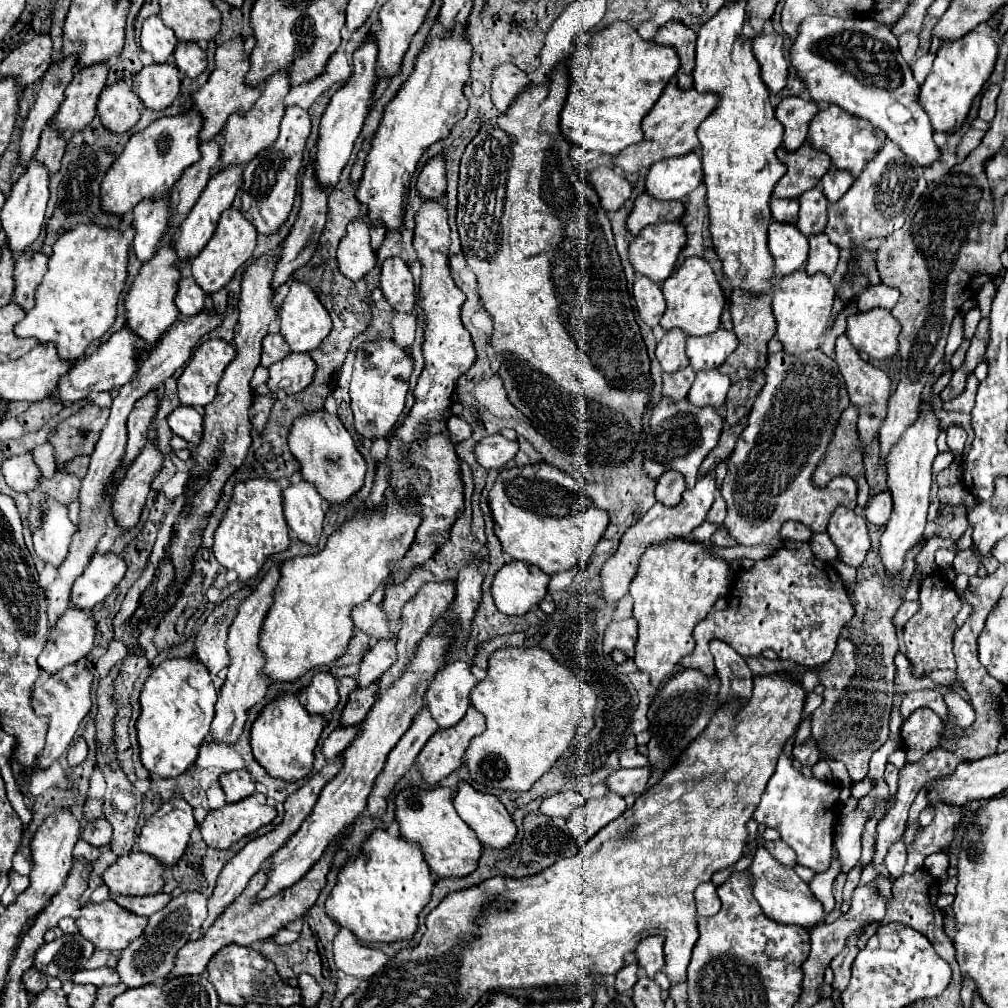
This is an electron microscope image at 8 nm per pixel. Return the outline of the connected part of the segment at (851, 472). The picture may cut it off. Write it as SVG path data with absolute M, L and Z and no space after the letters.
M850 405L842 417L838 419L838 425L834 429L834 437L826 449L824 459L818 463L814 471L814 485L826 487L826 483L836 475L848 475L858 483L858 503L864 509L868 503L868 483L864 473L864 457L860 453L858 445L858 433L854 433L854 425L858 421L858 409Z

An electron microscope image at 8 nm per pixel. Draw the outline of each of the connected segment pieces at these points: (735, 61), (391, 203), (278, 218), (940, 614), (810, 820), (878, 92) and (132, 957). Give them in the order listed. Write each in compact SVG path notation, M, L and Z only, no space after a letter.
M736 1L736 5L724 5L712 19L702 23L696 41L696 65L692 77L696 91L716 93L720 99L710 117L698 127L712 245L722 261L726 281L734 289L760 295L772 289L774 277L774 261L768 251L766 235L768 225L772 223L770 197L774 185L786 173L786 165L776 157L784 129L774 117L770 95L784 89L788 61L784 59L782 35L778 33L770 35L764 31L752 41L750 49L750 41L740 39L744 21L746 7L742 1Z
M454 33L430 35L430 39L424 43L424 47L420 49L416 61L414 61L412 75L402 83L396 97L384 107L384 115L382 115L380 127L372 139L372 149L366 157L364 177L360 181L360 189L356 195L358 201L368 207L368 215L372 217L374 223L380 221L386 229L398 229L402 225L404 197L410 189L410 179L412 179L412 173L416 171L418 159L422 157L422 153L428 149L430 143L444 139L450 133L452 125L458 123L466 115L468 101L462 93L462 87L470 79L470 69L468 69L470 57L472 57L472 45L464 37L454 37Z
M286 107L286 113L280 123L280 135L254 161L244 167L244 185L242 185L242 215L258 229L262 235L272 235L288 219L294 197L296 197L296 175L302 167L302 155L306 139L310 135L310 115L300 107Z
M940 571L926 575L920 583L920 609L904 625L906 657L912 669L916 669L916 677L924 677L936 669L956 669L952 653L952 637L958 629L954 625L954 617L958 615L958 611L960 611L960 599L952 589L952 583Z
M786 755L778 757L778 767L768 781L760 805L754 811L754 821L758 825L776 829L784 843L788 843L796 855L798 865L822 873L830 867L832 857L832 837L836 817L840 817L840 785L834 781L820 781L816 777L804 777L792 767Z
M810 15L802 19L798 27L798 35L790 47L790 65L794 67L796 75L804 81L814 101L836 103L848 113L868 119L874 127L882 129L888 135L888 139L894 141L908 157L918 161L920 167L930 167L940 159L940 149L932 139L934 129L930 125L926 111L918 103L920 87L912 77L910 65L902 59L898 51L898 39L884 25L878 25L876 21L862 19L862 17L840 19L830 15Z
M188 891L180 893L178 897L172 897L172 901L160 909L158 913L150 915L146 931L142 937L134 939L126 951L122 951L118 961L118 973L126 987L142 987L148 983L156 983L168 977L170 969L174 967L174 957L182 945L186 945L190 933L202 925L206 919L206 901L208 897L200 891Z

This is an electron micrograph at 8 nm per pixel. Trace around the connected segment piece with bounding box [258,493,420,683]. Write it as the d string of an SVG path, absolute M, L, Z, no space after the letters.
M390 493L384 513L362 509L328 537L324 551L294 557L280 565L274 601L264 617L258 641L266 659L262 675L270 683L294 683L312 667L328 665L344 655L354 629L350 611L384 583L390 565L400 561L410 549L418 525L420 517L414 507L406 509Z

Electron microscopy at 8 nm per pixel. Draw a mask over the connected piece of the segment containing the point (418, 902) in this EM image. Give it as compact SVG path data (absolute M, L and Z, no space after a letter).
M376 829L362 845L362 853L344 865L324 909L336 925L352 931L360 941L410 941L418 929L418 915L430 901L432 887L434 883L420 849L404 837L396 839L384 829Z

